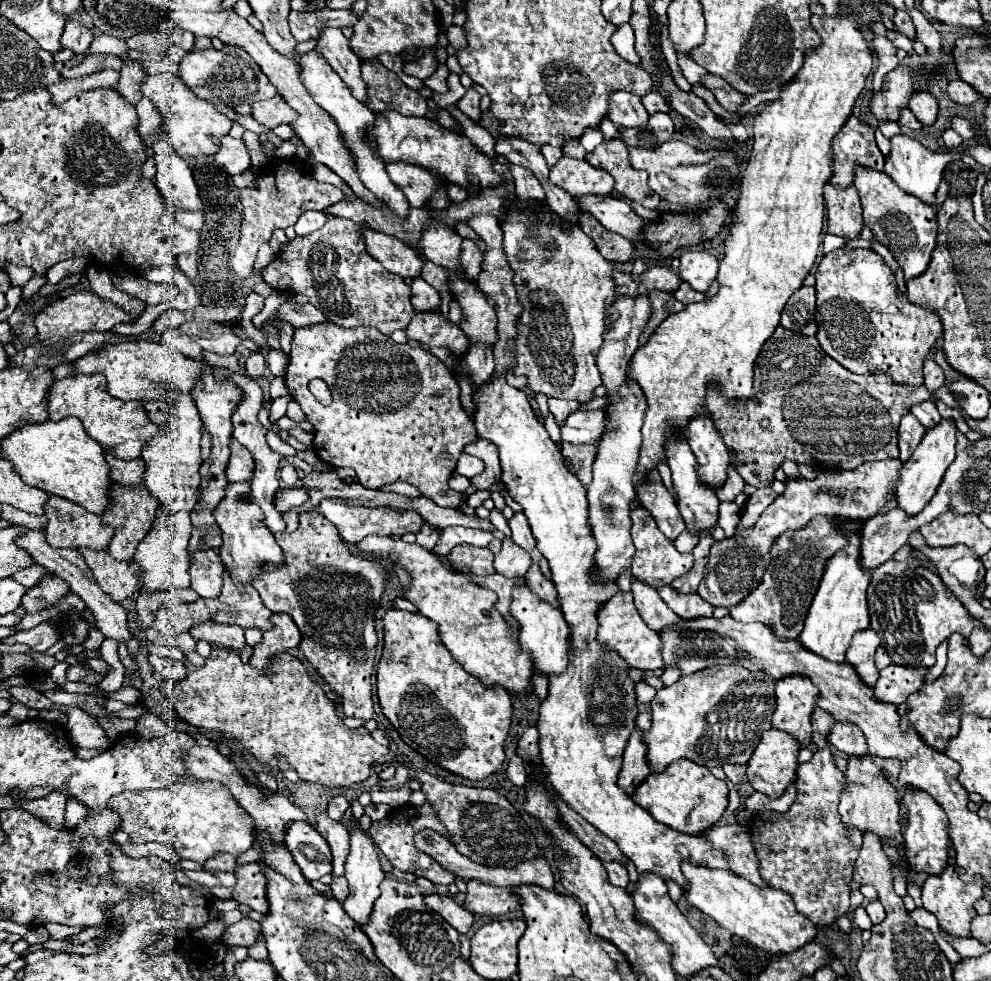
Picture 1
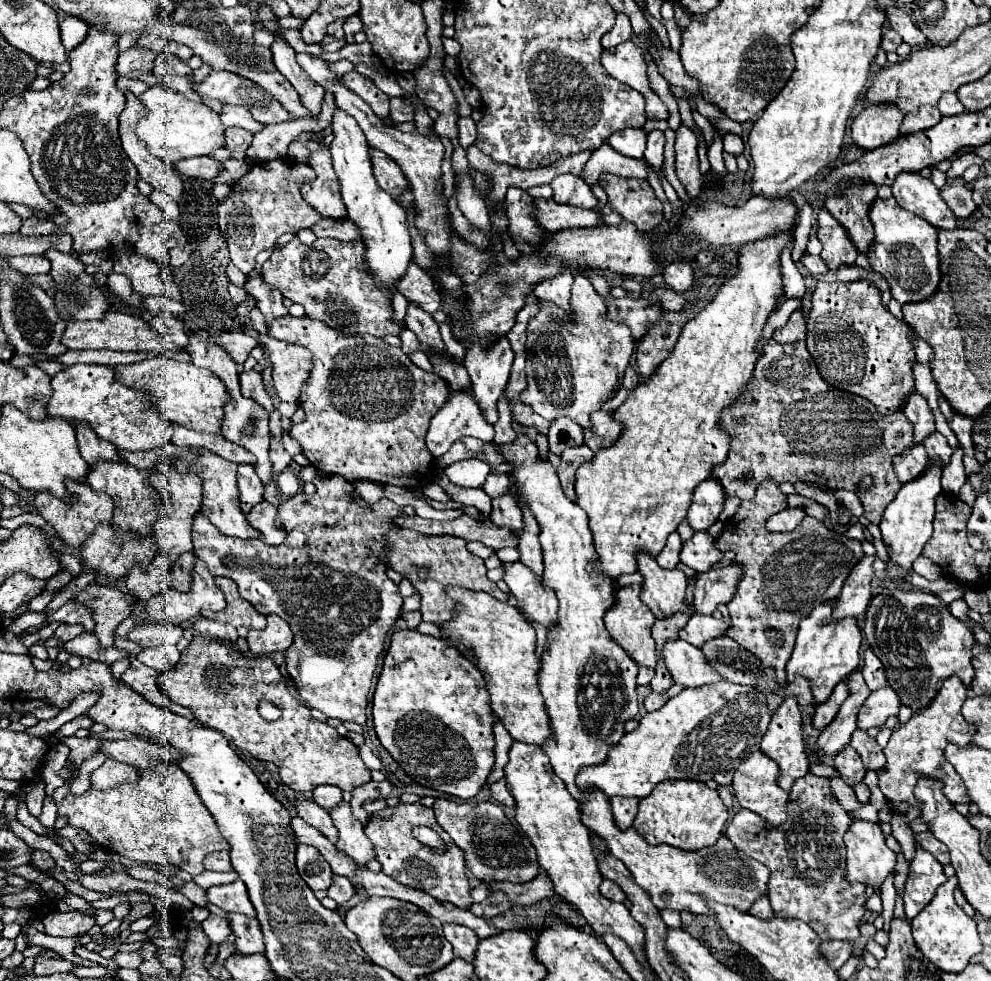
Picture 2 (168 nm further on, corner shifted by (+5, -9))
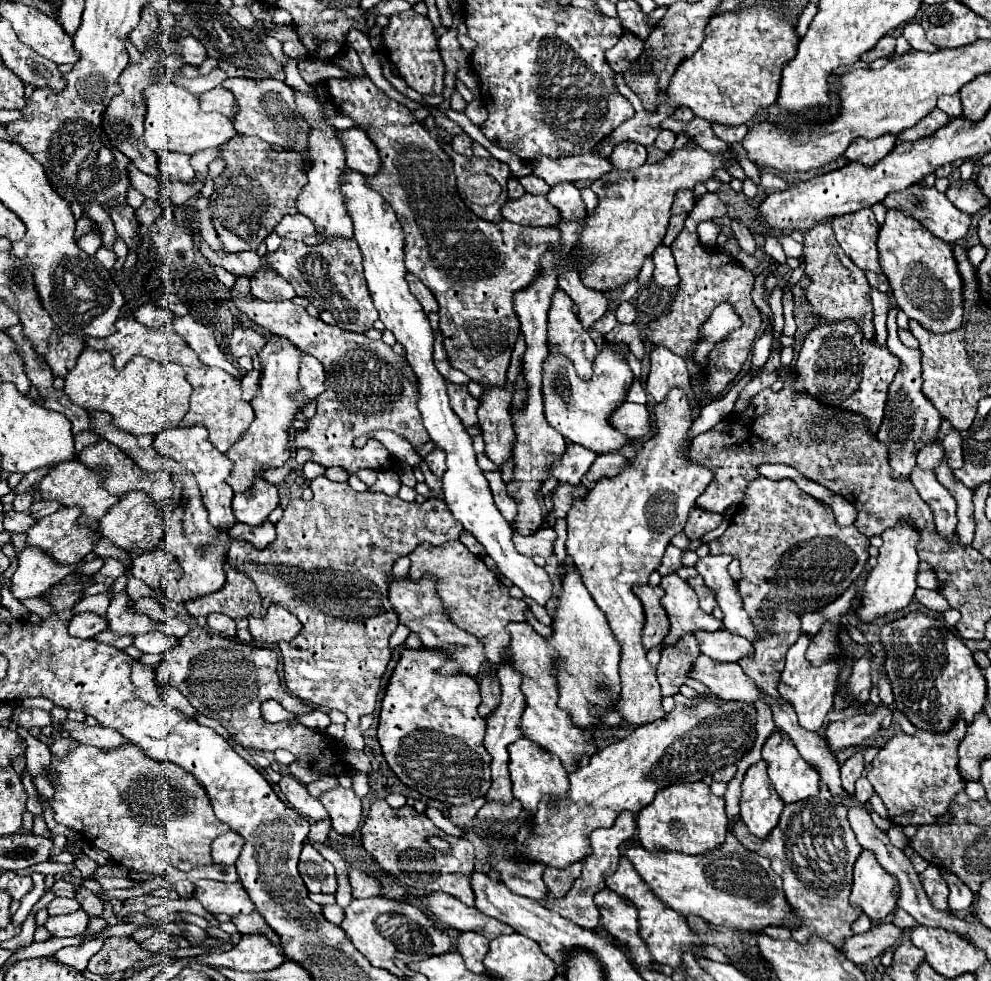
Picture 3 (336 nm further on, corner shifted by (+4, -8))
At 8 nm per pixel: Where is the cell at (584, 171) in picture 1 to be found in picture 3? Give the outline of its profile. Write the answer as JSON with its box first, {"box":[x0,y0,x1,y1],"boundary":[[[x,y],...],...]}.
{"box":[547,183,587,221],"boundary":[[[559,183],[555,187],[551,187],[551,191],[547,193],[547,199],[553,207],[557,207],[563,215],[565,221],[569,219],[583,219],[587,217],[585,213],[585,203],[581,199],[581,189],[575,183]]]}

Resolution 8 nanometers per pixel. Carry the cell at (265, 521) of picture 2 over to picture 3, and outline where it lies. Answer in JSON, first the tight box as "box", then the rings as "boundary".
{"box":[229,521,275,549],"boundary":[[[263,521],[263,525],[257,525],[255,529],[251,529],[251,525],[239,525],[239,523],[235,523],[229,529],[229,535],[243,539],[243,541],[255,545],[257,549],[263,549],[271,541],[275,541],[275,525],[271,521]]]}

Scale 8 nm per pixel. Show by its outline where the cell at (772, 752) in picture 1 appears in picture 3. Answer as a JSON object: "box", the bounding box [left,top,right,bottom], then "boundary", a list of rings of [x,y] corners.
{"box":[741,759,783,839],"boundary":[[[761,759],[743,777],[741,819],[753,835],[763,839],[777,825],[781,811],[783,801],[779,801],[779,795],[775,793],[775,789],[771,789],[767,763]]]}

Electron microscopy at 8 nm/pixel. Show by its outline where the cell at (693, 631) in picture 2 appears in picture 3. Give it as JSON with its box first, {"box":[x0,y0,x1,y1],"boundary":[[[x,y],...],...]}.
{"box":[693,629,753,661],"boundary":[[[717,629],[715,633],[693,633],[699,649],[703,655],[715,659],[715,661],[739,661],[741,657],[747,657],[753,653],[753,645],[739,637],[737,633],[727,633],[725,629]]]}

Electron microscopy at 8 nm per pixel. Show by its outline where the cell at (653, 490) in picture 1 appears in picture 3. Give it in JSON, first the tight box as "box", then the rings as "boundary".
{"box":[657,545,683,577],"boundary":[[[675,545],[667,547],[667,553],[665,553],[665,557],[663,557],[663,561],[661,561],[659,569],[657,569],[661,573],[661,577],[671,575],[671,573],[675,573],[681,567],[681,555],[683,555],[683,551],[677,549]]]}

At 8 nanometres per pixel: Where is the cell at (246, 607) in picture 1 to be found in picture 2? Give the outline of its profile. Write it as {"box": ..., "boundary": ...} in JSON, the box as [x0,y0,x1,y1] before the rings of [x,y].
{"box":[202,578,266,628],"boundary":[[[216,578],[218,586],[222,588],[228,606],[222,612],[202,612],[202,616],[218,620],[218,622],[226,622],[234,628],[238,626],[246,626],[246,628],[262,628],[266,626],[266,616],[262,616],[260,612],[256,612],[256,608],[244,600],[238,592],[238,586],[234,580],[230,578]]]}

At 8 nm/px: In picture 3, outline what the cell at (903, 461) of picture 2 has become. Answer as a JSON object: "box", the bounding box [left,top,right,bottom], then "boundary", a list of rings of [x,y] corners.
{"box":[911,465,957,535],"boundary":[[[919,465],[911,471],[911,481],[913,481],[917,493],[921,495],[921,499],[931,505],[931,509],[935,513],[937,533],[953,535],[955,525],[957,525],[957,515],[955,515],[957,505],[955,505],[955,499],[951,497],[951,493],[943,485],[939,485],[933,471],[921,469]]]}

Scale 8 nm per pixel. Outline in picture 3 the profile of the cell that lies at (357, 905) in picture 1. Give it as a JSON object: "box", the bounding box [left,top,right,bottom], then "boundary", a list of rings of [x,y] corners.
{"box":[321,789,361,835],"boundary":[[[333,789],[321,797],[321,803],[329,811],[333,829],[339,835],[357,835],[361,823],[361,801],[353,793],[353,789]]]}

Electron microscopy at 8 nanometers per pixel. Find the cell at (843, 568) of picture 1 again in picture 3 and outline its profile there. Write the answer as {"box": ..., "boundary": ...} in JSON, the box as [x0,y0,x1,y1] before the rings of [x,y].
{"box":[777,633,855,731],"boundary":[[[801,633],[797,643],[789,647],[787,663],[785,663],[785,669],[781,673],[781,681],[779,681],[777,689],[779,689],[781,697],[785,697],[787,701],[793,703],[797,717],[799,717],[799,725],[807,731],[817,731],[823,725],[825,715],[829,713],[829,709],[833,705],[833,697],[837,691],[837,681],[839,681],[841,669],[851,667],[855,663],[855,659],[847,653],[847,645],[839,643],[839,655],[835,659],[829,659],[827,663],[815,667],[805,659],[805,651],[809,647],[809,641],[811,641],[811,637],[807,637],[807,633]]]}

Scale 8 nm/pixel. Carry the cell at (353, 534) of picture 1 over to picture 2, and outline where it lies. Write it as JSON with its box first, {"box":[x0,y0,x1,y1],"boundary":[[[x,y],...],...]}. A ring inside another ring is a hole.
{"box":[388,528,508,624],"boundary":[[[398,528],[398,530],[390,530],[390,550],[388,550],[388,566],[392,570],[396,570],[398,574],[402,574],[404,578],[408,578],[412,582],[412,586],[418,590],[420,598],[422,598],[422,620],[424,622],[432,622],[432,624],[446,624],[452,614],[454,614],[454,600],[450,600],[448,596],[448,588],[450,586],[462,586],[474,592],[488,592],[490,596],[494,596],[496,600],[506,602],[508,594],[504,594],[492,580],[488,580],[486,576],[486,566],[484,560],[470,554],[466,550],[466,540],[462,538],[454,538],[454,536],[422,536],[414,530],[406,530],[406,528]],[[420,568],[428,568],[428,576],[424,580],[420,580],[418,570]]]}

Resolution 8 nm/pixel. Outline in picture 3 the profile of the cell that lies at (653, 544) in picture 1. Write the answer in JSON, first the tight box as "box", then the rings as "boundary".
{"box":[659,573,723,645],"boundary":[[[673,573],[663,577],[659,587],[665,591],[663,609],[667,611],[667,617],[671,623],[665,643],[675,645],[675,641],[685,633],[717,631],[723,627],[723,623],[717,621],[713,615],[701,611],[697,595],[689,587],[689,583],[683,581],[679,575]]]}

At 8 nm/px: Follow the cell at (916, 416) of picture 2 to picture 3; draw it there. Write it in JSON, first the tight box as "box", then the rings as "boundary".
{"box":[917,439,943,471],"boundary":[[[935,439],[935,441],[931,441],[931,445],[923,445],[923,449],[919,449],[917,463],[923,469],[933,471],[939,465],[941,457],[943,457],[943,445],[939,445],[939,439]]]}

